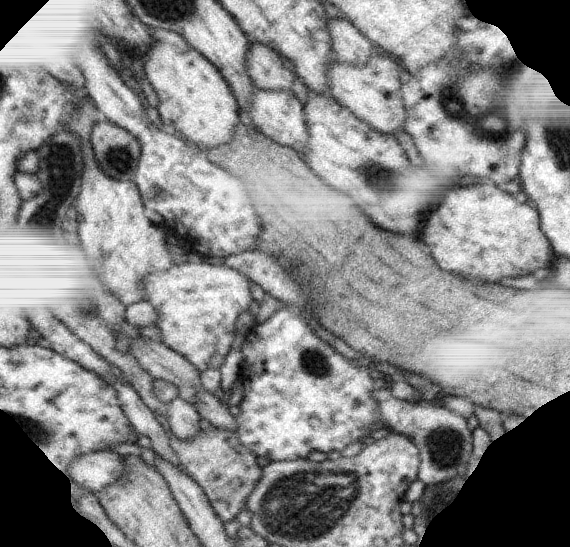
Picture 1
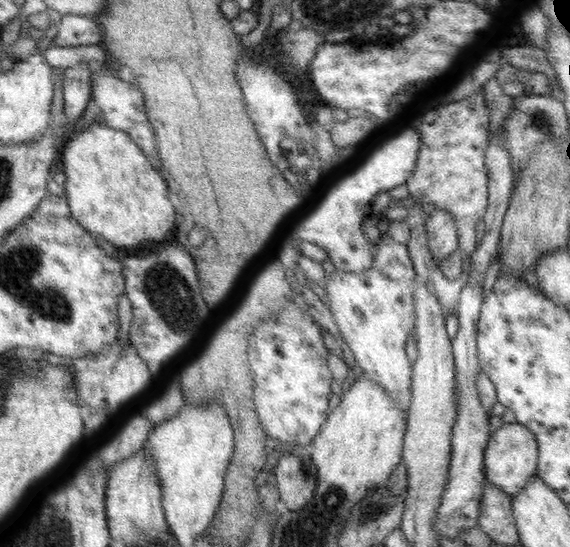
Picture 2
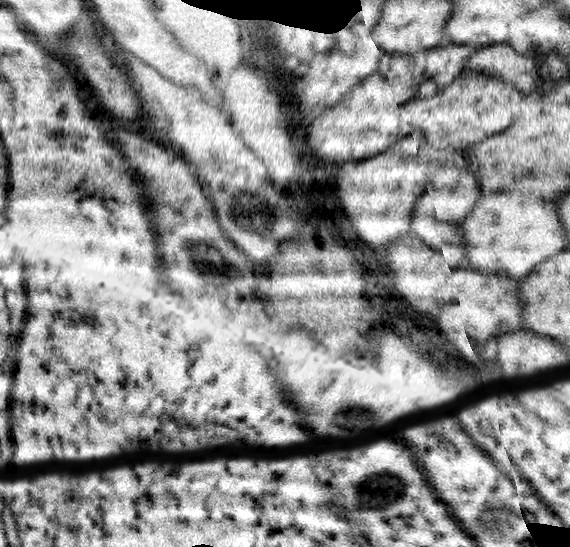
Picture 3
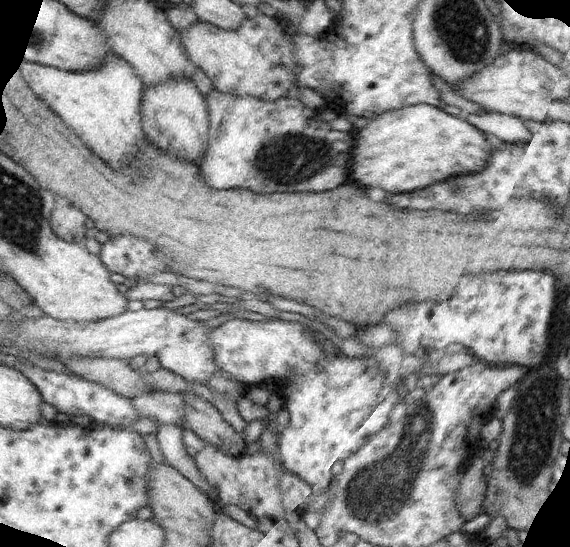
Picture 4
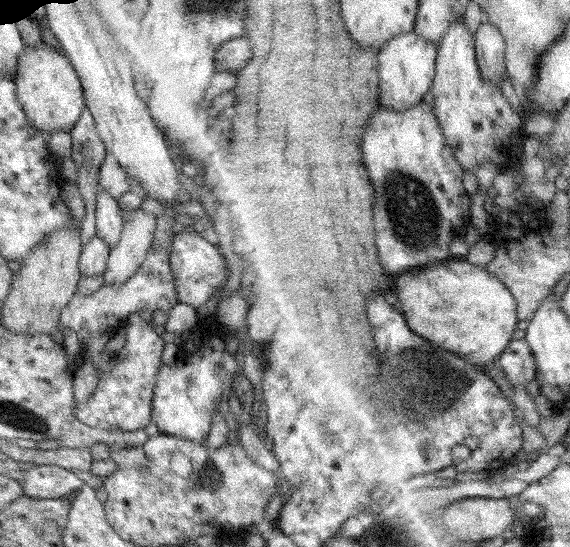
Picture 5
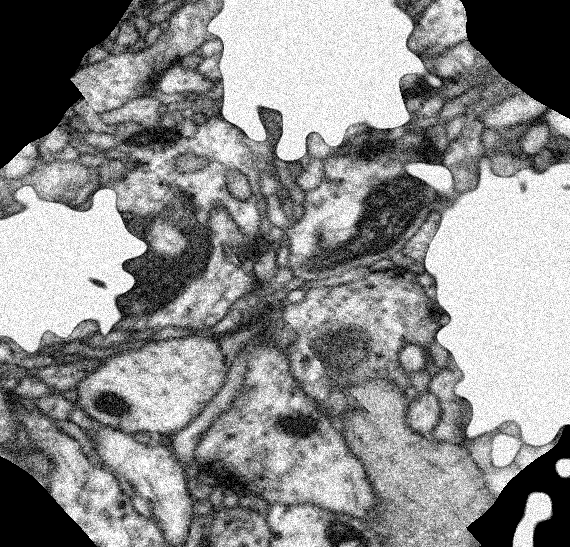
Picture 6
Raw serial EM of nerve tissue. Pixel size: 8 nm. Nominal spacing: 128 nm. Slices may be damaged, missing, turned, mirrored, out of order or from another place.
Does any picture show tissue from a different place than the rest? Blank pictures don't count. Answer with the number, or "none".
3

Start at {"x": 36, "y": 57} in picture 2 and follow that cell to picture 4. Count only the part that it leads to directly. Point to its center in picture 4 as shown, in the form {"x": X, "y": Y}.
{"x": 524, "y": 86}

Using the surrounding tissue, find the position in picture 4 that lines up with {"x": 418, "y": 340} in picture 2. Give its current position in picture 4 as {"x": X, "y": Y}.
{"x": 153, "y": 368}

